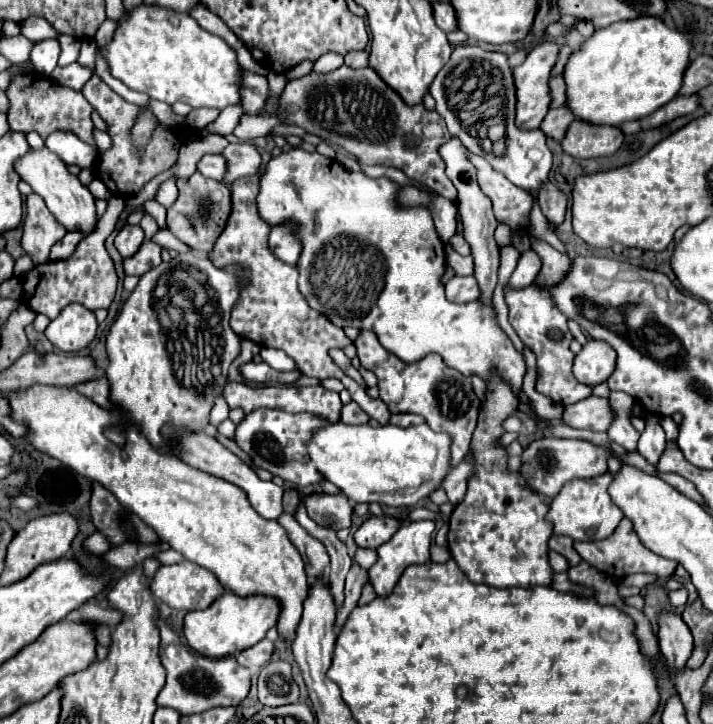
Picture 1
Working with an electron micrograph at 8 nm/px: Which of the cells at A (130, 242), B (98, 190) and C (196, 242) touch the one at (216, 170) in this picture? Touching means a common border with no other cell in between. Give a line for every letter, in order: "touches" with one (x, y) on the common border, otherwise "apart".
A: apart
B: apart
C: touches (209, 177)

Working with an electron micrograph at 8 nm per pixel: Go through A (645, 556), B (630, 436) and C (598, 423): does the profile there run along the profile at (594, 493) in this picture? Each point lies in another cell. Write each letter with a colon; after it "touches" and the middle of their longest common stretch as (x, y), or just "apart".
A: touches (616, 527)
B: apart
C: apart

